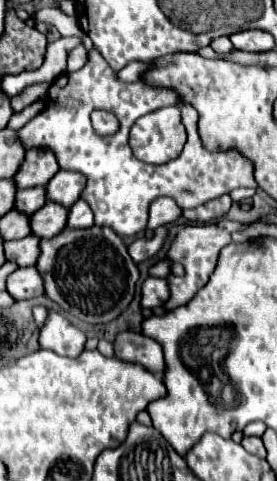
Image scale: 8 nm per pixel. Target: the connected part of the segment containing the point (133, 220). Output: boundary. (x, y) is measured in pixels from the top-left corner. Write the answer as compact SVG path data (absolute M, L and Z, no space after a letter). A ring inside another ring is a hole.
M93 47L83 69L63 73L53 81L47 93L45 109L23 129L19 129L19 137L25 149L47 147L55 153L61 169L79 171L87 177L87 185L81 199L91 205L95 213L95 225L107 225L121 237L133 237L147 229L147 207L159 197L173 197L181 203L187 201L189 209L193 209L209 199L231 193L233 189L257 187L253 177L253 161L237 149L207 151L199 137L197 119L199 115L195 107L183 103L179 95L175 95L175 91L163 87L147 87L143 81L121 81L117 73L109 67L109 63ZM169 105L181 105L179 109L189 139L183 153L175 161L169 161L165 165L147 165L131 153L129 129L141 115ZM95 109L115 113L121 123L121 129L111 137L97 135L89 119L91 111Z

